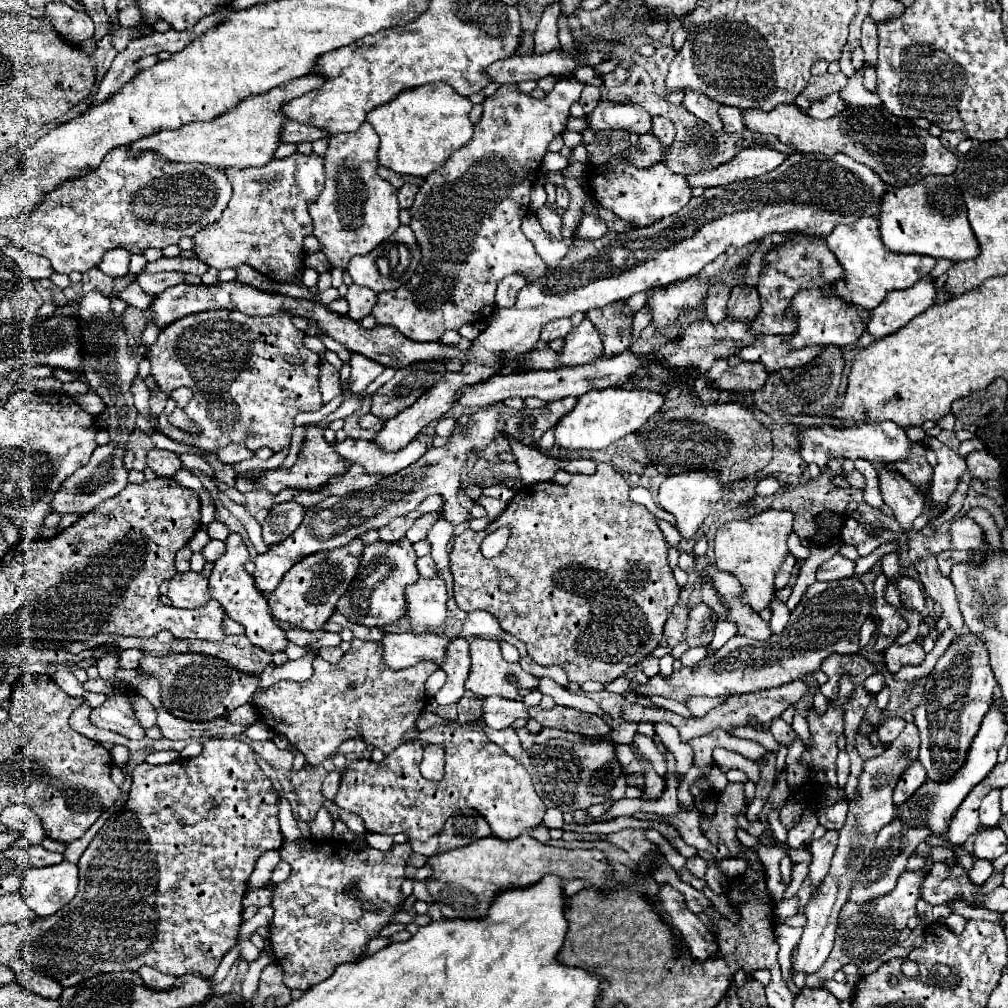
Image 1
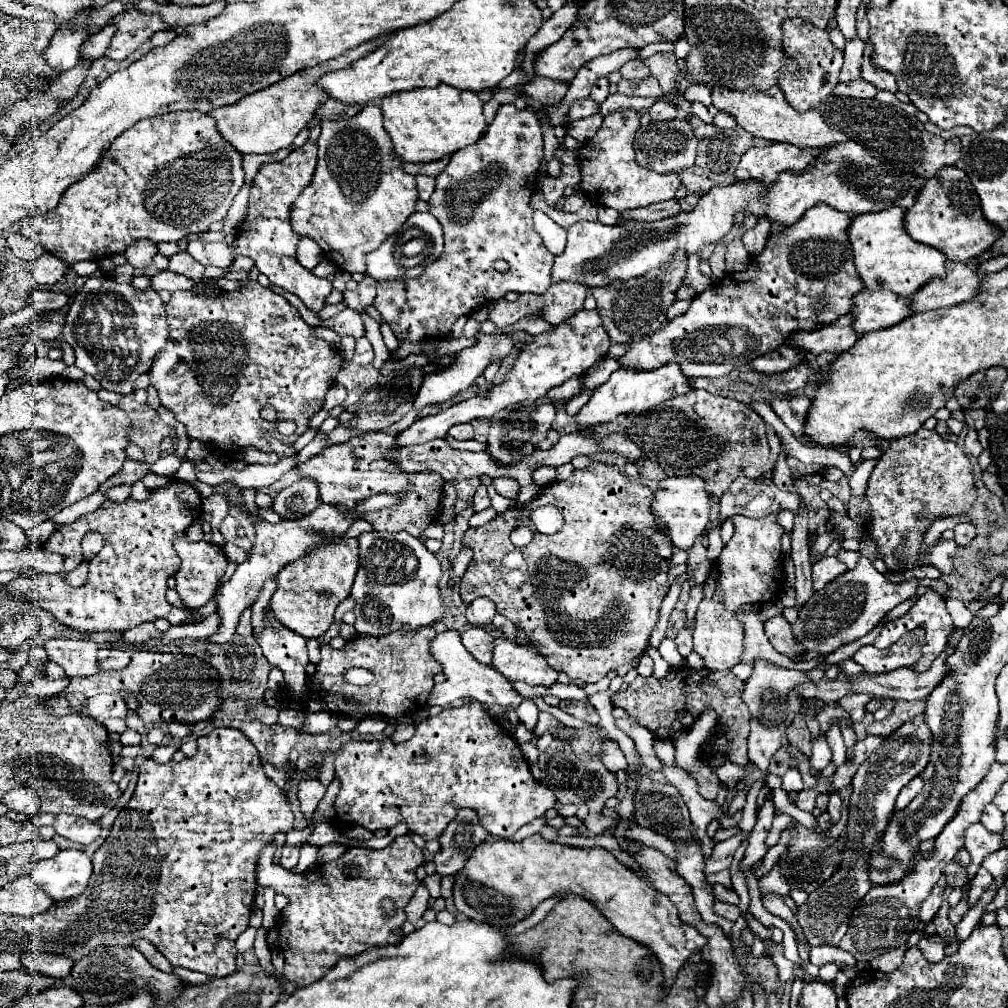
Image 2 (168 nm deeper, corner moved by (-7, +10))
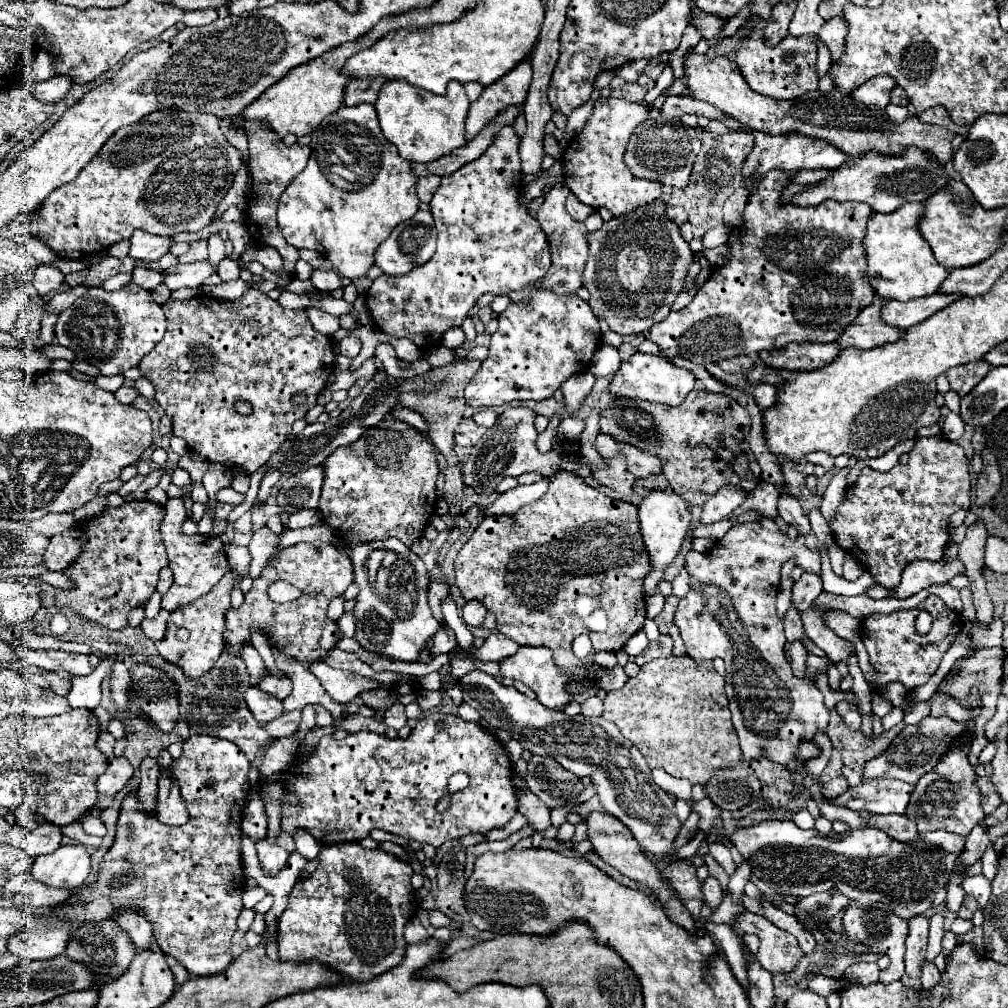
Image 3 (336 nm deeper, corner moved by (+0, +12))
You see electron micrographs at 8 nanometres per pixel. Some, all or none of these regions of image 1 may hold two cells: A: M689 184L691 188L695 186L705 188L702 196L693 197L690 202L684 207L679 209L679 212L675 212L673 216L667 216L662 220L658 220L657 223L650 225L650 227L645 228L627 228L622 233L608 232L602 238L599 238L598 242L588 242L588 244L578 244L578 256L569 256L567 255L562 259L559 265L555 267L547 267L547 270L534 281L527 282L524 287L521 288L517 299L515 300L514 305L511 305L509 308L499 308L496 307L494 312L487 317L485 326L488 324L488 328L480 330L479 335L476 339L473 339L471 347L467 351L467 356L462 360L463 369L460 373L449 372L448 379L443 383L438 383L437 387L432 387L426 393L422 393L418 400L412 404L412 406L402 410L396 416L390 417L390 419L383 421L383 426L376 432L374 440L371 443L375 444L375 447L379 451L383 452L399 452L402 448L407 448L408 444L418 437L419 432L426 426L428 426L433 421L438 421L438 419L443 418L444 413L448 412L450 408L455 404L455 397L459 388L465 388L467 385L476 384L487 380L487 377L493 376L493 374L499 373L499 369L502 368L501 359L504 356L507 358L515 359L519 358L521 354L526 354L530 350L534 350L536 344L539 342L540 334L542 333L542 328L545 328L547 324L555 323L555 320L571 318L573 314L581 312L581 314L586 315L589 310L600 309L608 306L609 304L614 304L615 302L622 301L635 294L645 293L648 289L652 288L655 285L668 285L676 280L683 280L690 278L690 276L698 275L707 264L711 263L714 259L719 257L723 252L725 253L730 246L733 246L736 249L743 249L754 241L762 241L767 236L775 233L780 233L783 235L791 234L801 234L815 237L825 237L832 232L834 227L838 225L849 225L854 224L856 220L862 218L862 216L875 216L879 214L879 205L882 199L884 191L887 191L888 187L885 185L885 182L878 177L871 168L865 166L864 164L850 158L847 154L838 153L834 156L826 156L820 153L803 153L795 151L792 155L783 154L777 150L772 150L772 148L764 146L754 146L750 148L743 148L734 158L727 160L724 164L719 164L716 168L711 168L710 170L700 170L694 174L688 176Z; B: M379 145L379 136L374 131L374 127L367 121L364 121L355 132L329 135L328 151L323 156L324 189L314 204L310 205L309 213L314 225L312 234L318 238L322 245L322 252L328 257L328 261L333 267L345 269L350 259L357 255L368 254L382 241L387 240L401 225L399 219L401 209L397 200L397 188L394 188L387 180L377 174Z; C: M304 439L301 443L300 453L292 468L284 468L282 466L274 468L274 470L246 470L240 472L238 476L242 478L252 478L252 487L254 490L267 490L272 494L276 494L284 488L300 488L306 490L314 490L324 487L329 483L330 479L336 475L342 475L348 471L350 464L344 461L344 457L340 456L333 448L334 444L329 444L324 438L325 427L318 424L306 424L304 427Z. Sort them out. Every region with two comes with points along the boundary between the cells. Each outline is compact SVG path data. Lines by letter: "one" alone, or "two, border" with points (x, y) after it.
A: two, border (787, 155), (776, 167), (762, 175), (739, 179), (722, 185), (710, 186), (705, 189)
B: one
C: one

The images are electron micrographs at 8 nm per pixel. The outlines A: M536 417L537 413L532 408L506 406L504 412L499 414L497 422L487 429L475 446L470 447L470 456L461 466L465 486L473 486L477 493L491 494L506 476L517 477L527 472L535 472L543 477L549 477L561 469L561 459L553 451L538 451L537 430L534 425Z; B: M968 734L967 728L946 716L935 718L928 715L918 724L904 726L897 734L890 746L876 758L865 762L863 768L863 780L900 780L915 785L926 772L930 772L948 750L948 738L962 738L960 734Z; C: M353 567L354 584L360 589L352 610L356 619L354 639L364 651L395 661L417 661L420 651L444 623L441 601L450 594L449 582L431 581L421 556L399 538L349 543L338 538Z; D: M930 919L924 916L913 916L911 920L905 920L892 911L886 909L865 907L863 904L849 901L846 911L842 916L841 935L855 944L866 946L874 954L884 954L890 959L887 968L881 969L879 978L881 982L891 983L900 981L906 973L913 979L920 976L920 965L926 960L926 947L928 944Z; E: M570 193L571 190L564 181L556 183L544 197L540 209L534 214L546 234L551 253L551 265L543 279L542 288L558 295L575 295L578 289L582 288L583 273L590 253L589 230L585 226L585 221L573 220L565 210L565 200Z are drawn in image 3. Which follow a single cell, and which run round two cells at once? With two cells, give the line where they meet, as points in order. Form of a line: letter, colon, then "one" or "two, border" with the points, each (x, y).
A: one
B: one
C: two, border (431, 581), (427, 586), (427, 601), (431, 613), (441, 624)
D: two, border (909, 921), (904, 942), (903, 962), (905, 972)
E: one

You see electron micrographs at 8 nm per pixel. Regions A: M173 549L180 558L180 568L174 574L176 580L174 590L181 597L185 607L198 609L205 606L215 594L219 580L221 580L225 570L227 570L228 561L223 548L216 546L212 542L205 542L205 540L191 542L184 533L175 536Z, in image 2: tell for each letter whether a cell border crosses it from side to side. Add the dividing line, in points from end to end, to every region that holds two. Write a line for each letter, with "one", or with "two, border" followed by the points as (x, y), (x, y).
A: one

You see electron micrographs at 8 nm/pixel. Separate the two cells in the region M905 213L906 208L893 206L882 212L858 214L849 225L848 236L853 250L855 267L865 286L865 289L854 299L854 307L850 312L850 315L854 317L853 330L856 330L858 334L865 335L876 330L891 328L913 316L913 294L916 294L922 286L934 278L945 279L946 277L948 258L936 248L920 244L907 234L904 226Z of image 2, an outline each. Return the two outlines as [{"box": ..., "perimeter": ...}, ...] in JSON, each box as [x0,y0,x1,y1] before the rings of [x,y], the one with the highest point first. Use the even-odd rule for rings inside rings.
[{"box":[848,206,948,298],"perimeter":[[[893,206],[882,212],[858,214],[852,219],[848,236],[855,267],[866,290],[885,290],[910,298],[934,278],[945,279],[948,258],[936,248],[920,244],[907,234],[905,213],[906,208]]]},{"box":[850,289,913,335],"perimeter":[[[863,289],[854,299],[850,315],[854,317],[853,330],[865,335],[876,330],[891,328],[913,316],[912,297],[906,298],[885,290]]]}]

